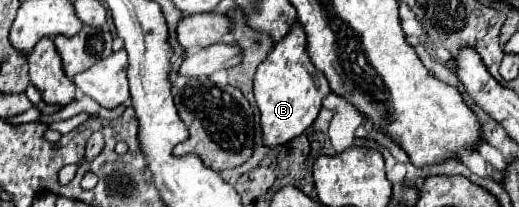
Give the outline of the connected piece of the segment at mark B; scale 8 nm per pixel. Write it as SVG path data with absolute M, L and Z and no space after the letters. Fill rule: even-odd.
M295 21L289 33L273 47L267 59L255 73L255 101L261 109L261 127L265 145L283 145L301 135L319 115L321 101L331 93L325 75L313 67L307 53L307 35L299 21Z

